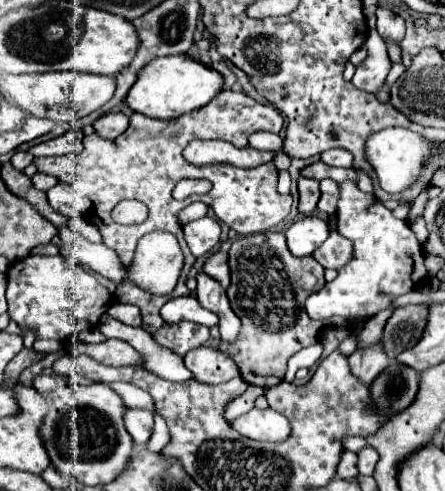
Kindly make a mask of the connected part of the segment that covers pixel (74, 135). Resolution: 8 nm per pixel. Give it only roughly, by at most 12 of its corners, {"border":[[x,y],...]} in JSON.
{"border":[[67,131],[29,149],[35,157],[81,153],[83,131]]}

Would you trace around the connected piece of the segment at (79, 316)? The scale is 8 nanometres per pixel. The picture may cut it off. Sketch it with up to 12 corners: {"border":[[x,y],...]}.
{"border":[[69,257],[7,271],[9,317],[37,339],[99,325],[113,295]]}

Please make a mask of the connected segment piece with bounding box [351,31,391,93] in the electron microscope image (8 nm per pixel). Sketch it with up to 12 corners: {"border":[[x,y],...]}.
{"border":[[377,31],[369,33],[367,59],[351,83],[377,93],[391,69],[387,47]]}

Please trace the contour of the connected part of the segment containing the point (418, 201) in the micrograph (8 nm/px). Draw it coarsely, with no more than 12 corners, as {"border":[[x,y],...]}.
{"border":[[427,189],[413,201],[407,222],[412,225],[423,215],[428,201]]}

